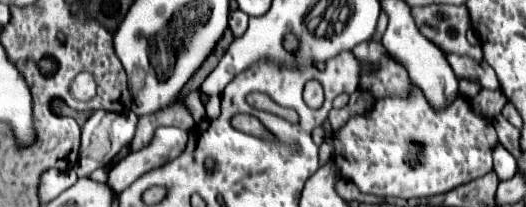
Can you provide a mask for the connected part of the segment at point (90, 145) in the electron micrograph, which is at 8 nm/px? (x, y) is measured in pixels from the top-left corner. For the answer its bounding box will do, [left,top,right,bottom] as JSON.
[75,111,137,177]

